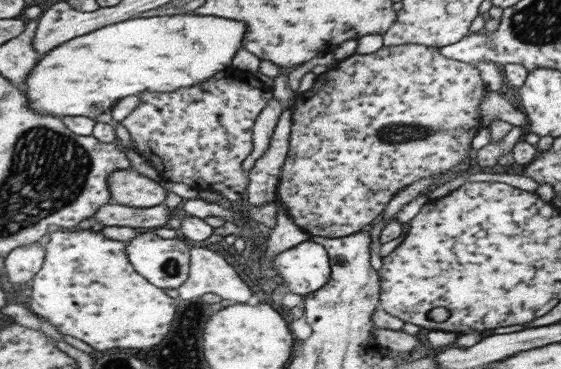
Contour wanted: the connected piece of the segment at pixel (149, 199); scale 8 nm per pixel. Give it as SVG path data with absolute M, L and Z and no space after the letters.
M131 168L110 172L106 185L112 202L129 207L153 207L160 205L165 197L165 189L160 184L140 176Z

